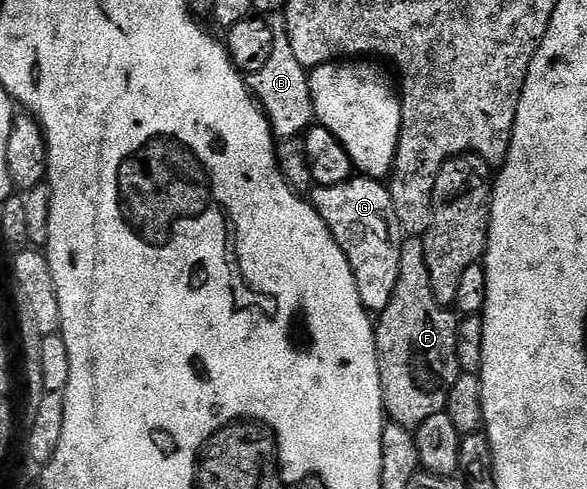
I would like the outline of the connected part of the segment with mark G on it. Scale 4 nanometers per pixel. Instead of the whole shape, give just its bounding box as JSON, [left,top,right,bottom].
[312,175,404,315]

